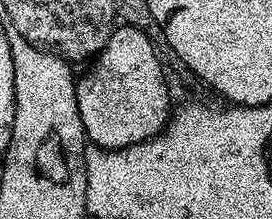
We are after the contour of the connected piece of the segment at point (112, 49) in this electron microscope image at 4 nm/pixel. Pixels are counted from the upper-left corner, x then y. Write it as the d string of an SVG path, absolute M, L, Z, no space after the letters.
M130 24L115 27L108 38L104 50L93 57L90 69L79 75L76 80L76 106L80 110L80 122L86 131L87 141L95 148L130 148L133 144L142 144L151 140L166 127L166 121L172 115L170 108L170 88L164 71L162 58L156 54L150 40L150 32L134 28Z

